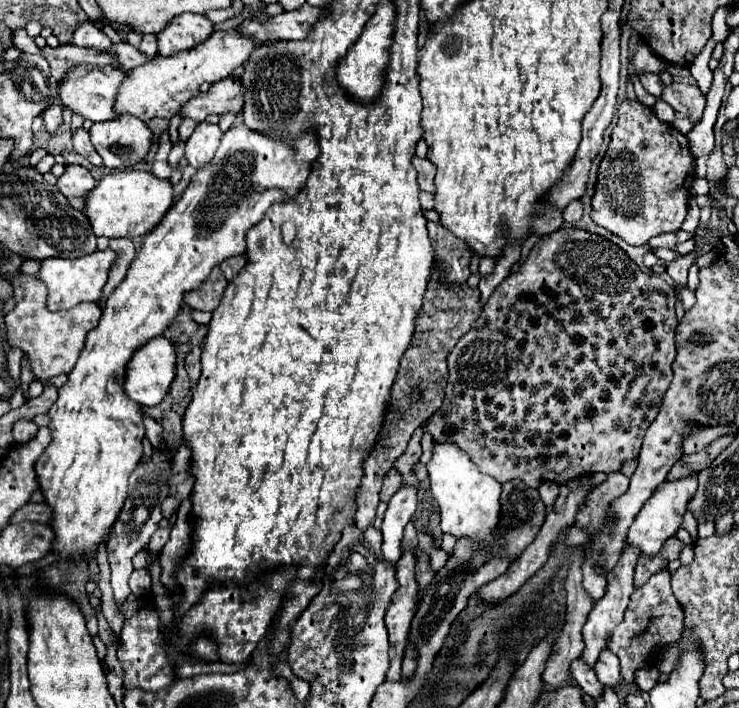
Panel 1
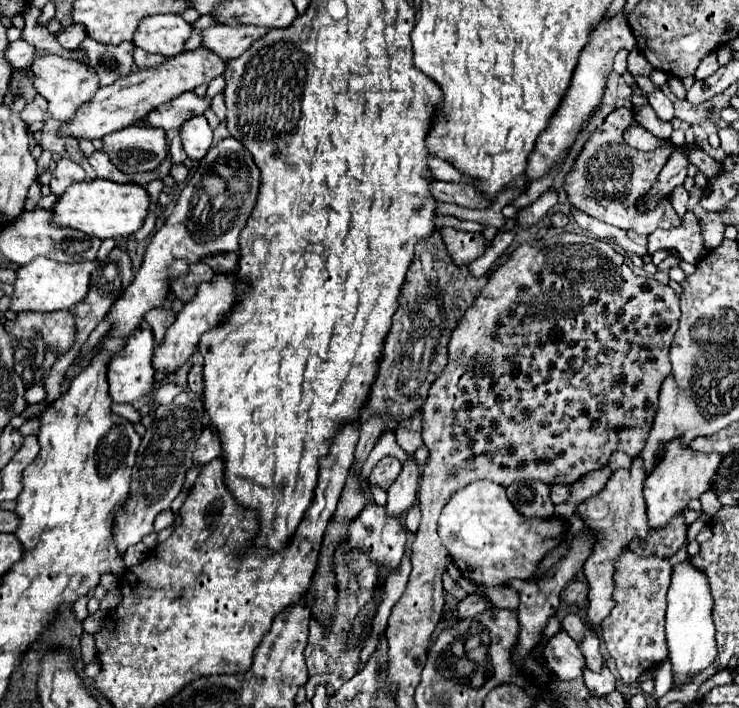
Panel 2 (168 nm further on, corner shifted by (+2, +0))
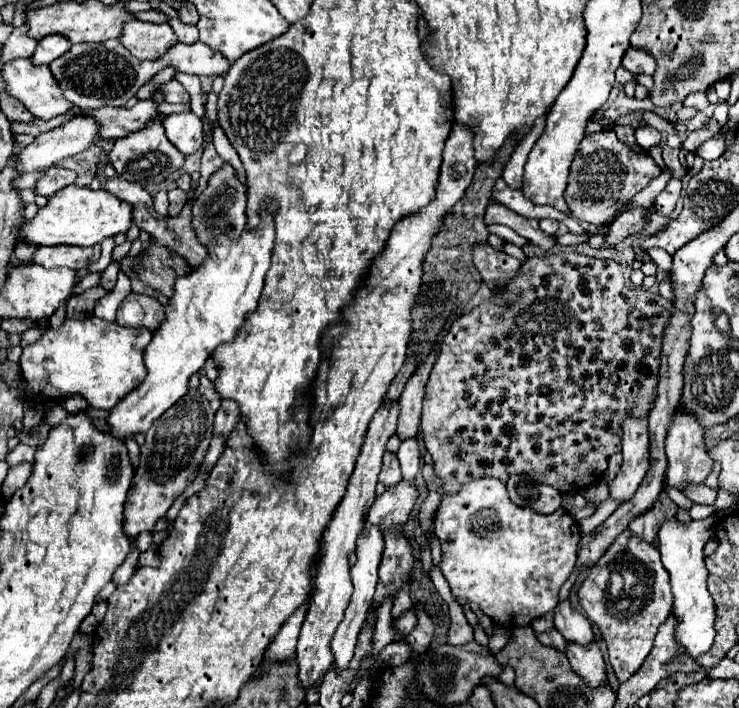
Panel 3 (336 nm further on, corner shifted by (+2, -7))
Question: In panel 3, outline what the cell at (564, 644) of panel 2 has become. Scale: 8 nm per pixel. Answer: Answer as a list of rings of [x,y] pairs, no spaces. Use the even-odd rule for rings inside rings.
[[[550,630],[550,632],[544,632],[544,634],[538,634],[538,640],[542,644],[546,644],[546,646],[552,646],[552,648],[560,650],[560,652],[566,652],[566,646],[568,646],[568,642],[562,638],[562,634],[558,630]]]

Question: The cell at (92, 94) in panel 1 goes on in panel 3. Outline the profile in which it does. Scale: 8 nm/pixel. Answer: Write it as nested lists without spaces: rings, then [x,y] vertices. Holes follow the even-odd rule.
[[[24,58],[10,60],[2,68],[2,78],[6,82],[6,92],[10,96],[18,98],[40,120],[52,120],[56,116],[68,114],[68,110],[76,108],[76,106],[72,106],[72,102],[68,102],[64,98],[64,94],[60,92],[60,86],[56,86],[56,78],[52,78],[52,72],[48,70],[48,66],[36,66]]]

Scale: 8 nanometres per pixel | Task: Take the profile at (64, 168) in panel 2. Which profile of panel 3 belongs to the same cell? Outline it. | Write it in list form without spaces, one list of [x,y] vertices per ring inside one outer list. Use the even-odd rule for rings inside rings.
[[[52,166],[52,168],[46,170],[44,178],[36,184],[36,194],[50,198],[58,190],[62,190],[62,188],[74,184],[74,182],[76,182],[76,172],[74,170],[66,170],[66,168]]]

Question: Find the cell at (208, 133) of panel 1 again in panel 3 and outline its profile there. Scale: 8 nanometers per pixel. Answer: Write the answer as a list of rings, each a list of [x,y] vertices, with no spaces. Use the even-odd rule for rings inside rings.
[[[194,112],[170,114],[164,120],[168,140],[186,156],[196,154],[204,148],[204,126]]]

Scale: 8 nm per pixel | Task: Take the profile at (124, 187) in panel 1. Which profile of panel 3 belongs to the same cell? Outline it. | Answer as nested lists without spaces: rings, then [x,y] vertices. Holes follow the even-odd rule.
[[[68,186],[48,198],[48,204],[38,210],[36,218],[28,220],[22,228],[18,238],[24,238],[36,246],[56,246],[56,244],[70,244],[70,246],[94,246],[100,244],[104,238],[112,238],[116,234],[126,234],[132,226],[132,206],[128,202],[120,202],[106,190],[92,190],[80,186]]]

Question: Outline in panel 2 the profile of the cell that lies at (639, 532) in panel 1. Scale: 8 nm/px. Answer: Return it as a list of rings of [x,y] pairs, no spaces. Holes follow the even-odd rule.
[[[674,439],[668,443],[662,461],[658,467],[648,475],[644,483],[644,499],[646,499],[646,509],[648,509],[648,525],[652,529],[664,527],[674,515],[686,511],[686,505],[690,499],[698,499],[704,491],[712,487],[716,469],[720,465],[722,457],[718,453],[698,453],[692,451],[686,445],[680,445],[680,439]]]

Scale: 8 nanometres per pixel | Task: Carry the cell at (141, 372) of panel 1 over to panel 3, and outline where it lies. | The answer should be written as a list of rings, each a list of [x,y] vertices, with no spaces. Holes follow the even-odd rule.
[[[96,316],[84,322],[66,320],[62,330],[48,328],[38,342],[24,348],[20,358],[20,370],[28,382],[26,398],[40,394],[60,400],[70,394],[80,394],[90,408],[112,410],[148,374],[142,354],[150,338],[152,332],[142,326],[122,328]]]

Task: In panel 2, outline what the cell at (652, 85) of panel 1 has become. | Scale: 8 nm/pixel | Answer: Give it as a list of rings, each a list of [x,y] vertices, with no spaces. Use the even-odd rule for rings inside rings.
[[[632,49],[628,53],[628,71],[632,75],[646,75],[648,77],[652,73],[652,65],[646,63],[646,59],[640,55],[638,49]]]

